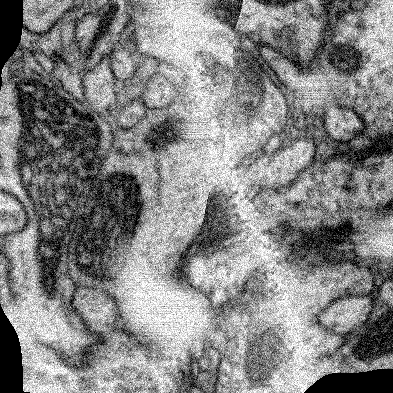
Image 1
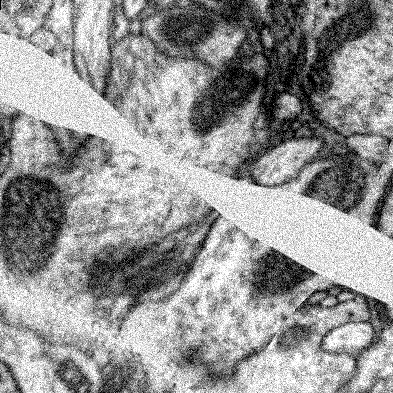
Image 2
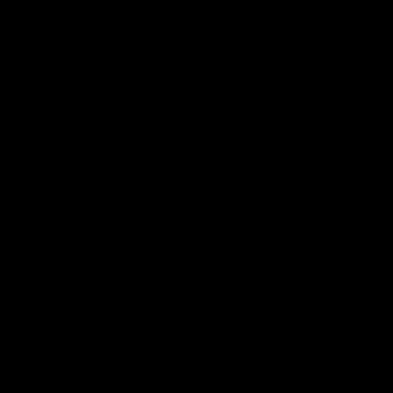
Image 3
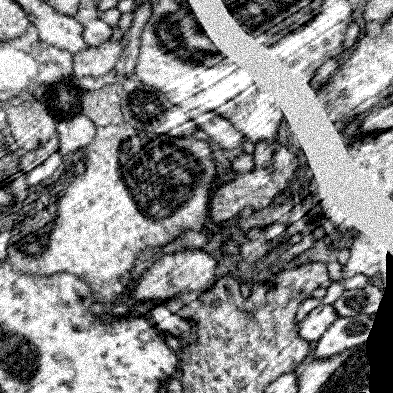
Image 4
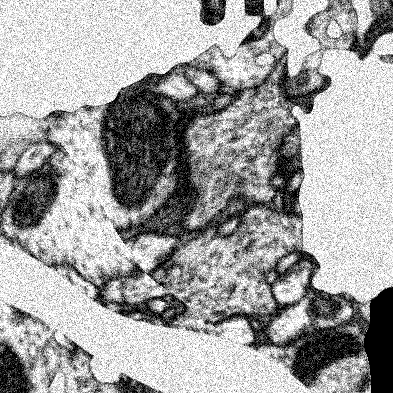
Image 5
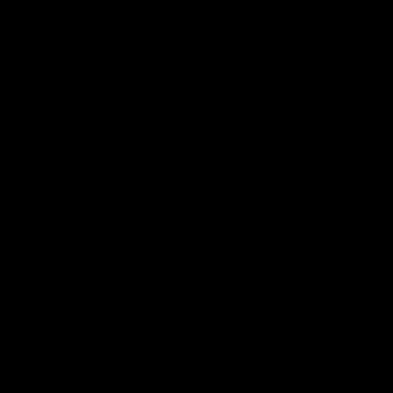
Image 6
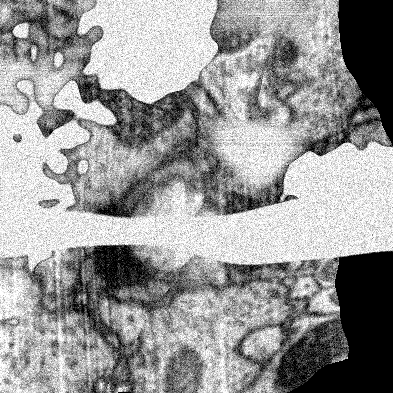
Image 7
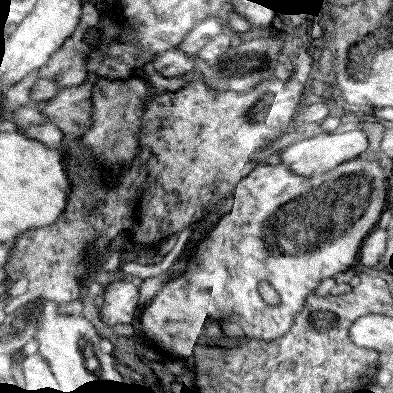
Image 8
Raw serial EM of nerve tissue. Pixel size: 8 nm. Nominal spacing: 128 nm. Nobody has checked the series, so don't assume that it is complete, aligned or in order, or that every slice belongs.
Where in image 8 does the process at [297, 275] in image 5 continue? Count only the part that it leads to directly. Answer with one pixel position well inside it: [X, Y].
[373, 248]

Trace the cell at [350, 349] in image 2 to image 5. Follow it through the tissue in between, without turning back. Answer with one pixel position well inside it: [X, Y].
[233, 334]

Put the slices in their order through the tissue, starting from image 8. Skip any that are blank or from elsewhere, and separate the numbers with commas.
8, 2, 1, 7, 4, 5

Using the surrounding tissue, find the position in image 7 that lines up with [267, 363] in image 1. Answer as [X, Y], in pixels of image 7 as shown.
[192, 366]

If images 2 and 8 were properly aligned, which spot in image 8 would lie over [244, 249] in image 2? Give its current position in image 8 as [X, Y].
[272, 201]

